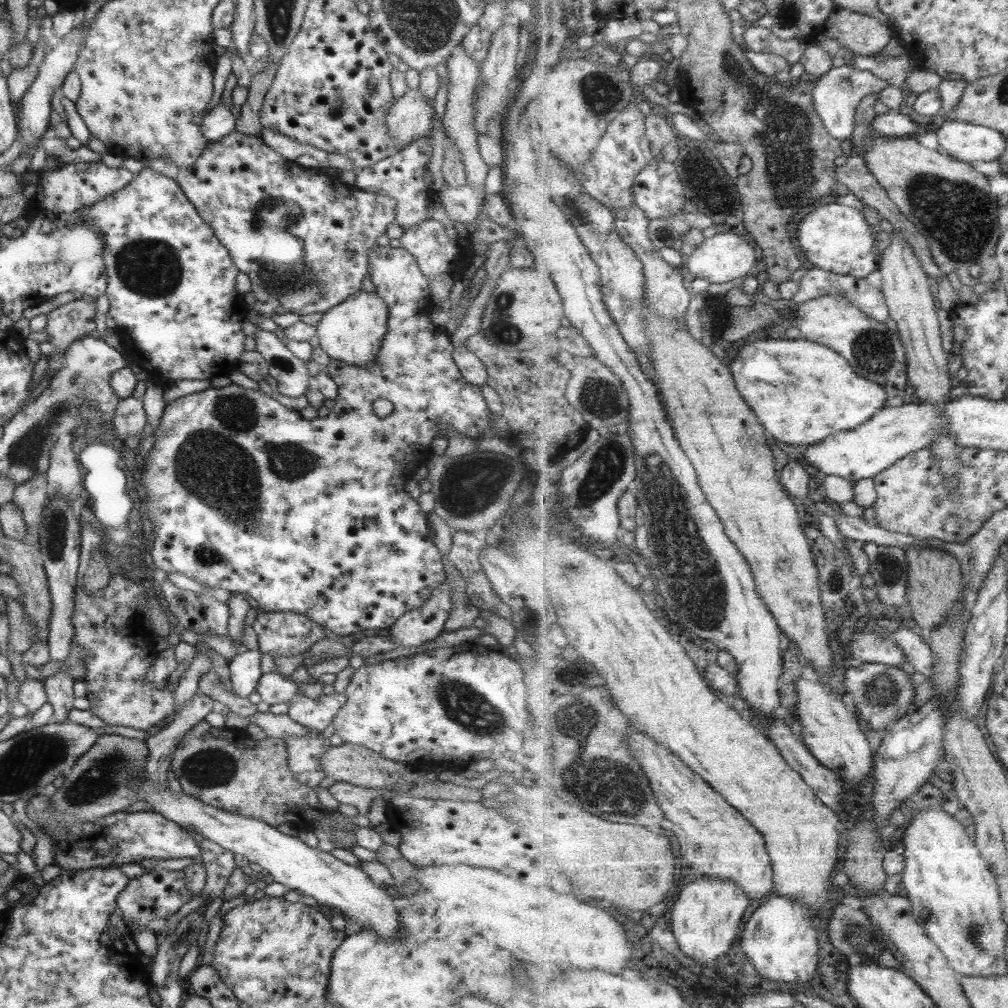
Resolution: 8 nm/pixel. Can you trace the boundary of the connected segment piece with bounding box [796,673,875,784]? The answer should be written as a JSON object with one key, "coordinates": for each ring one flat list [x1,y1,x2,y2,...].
{"coordinates":[[808,673,801,676,801,680,797,680,797,689,799,689,799,709,796,712,803,725,803,730,799,732,803,742,821,764,839,776,852,784,863,782,863,778,869,772,873,774,875,751,871,750,871,744,865,738,853,711,845,708,841,700,833,698,829,688,823,686,822,680]]}

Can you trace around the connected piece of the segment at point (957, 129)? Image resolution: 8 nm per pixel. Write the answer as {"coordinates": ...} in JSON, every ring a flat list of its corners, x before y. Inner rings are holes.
{"coordinates":[[945,120,936,131,938,144,955,159,971,162,997,160,1007,141,997,129,969,122]]}

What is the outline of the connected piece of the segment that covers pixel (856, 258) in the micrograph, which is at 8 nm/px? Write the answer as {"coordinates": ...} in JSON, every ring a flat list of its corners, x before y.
{"coordinates":[[836,203,821,206,809,216,805,216,805,220,795,231,800,236,801,249,805,250,806,260,814,267,857,278,865,278,875,267,880,267,879,261,876,264,877,251,884,245,879,242,877,247,871,226,867,224,862,212,856,208]]}

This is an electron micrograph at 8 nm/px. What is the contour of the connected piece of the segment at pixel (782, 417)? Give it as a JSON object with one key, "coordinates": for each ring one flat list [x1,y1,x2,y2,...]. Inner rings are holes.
{"coordinates":[[765,337,746,342,731,361,741,396,764,424,770,440,807,446,867,423,887,404,883,385,861,376,834,348,805,338],[763,376,769,376,763,380]]}

